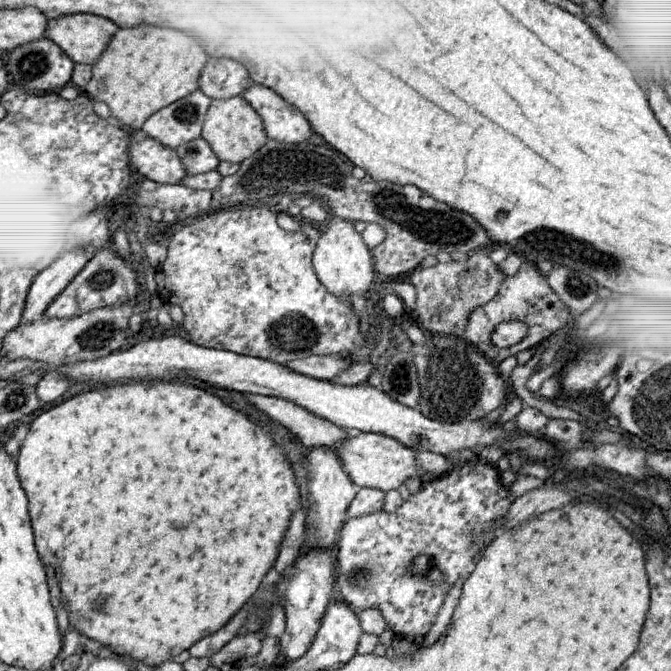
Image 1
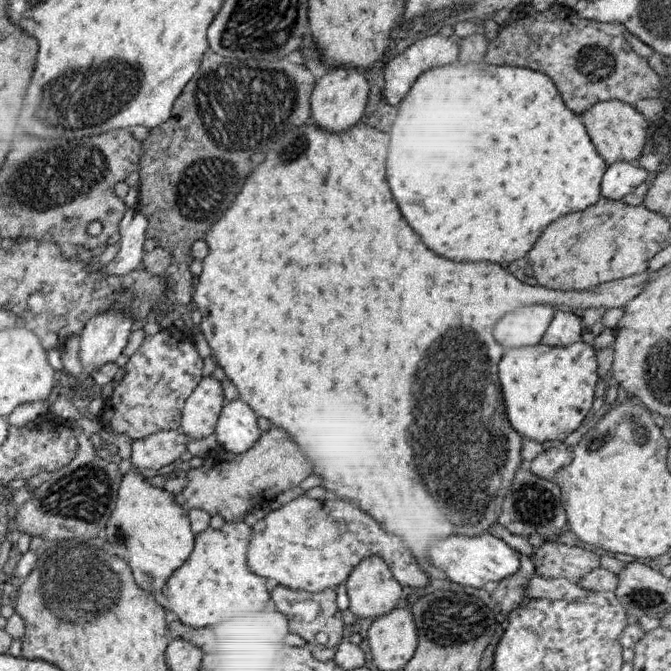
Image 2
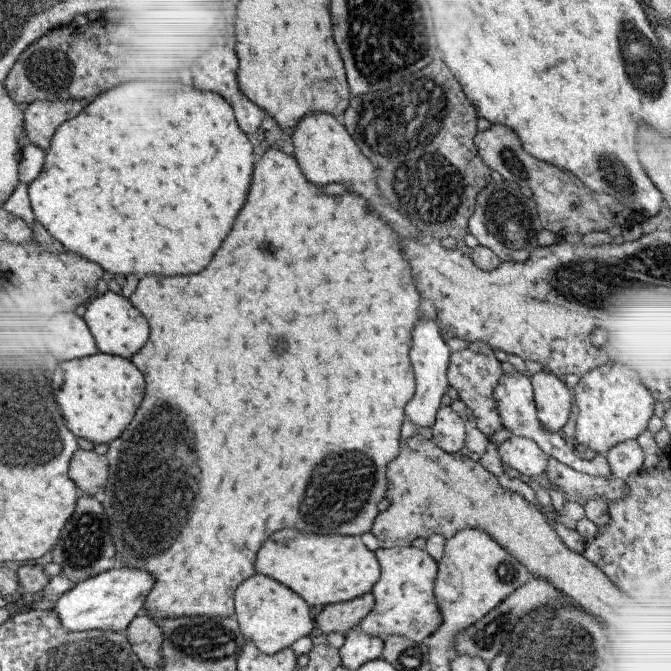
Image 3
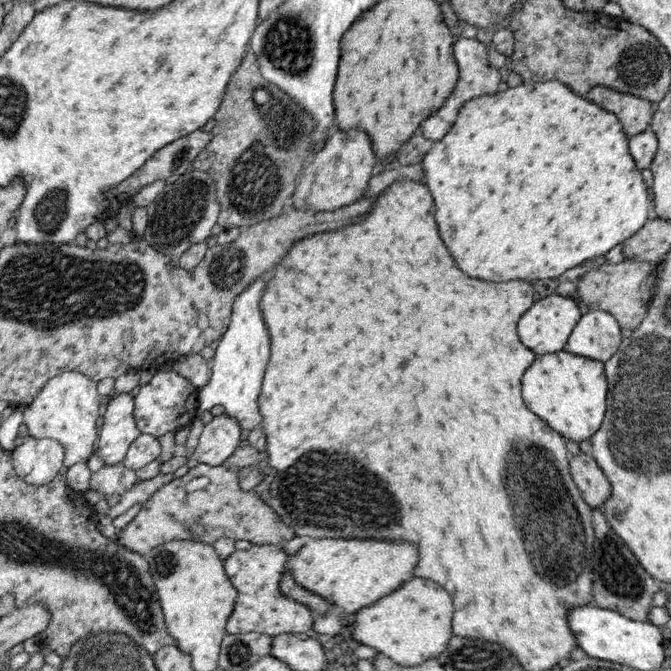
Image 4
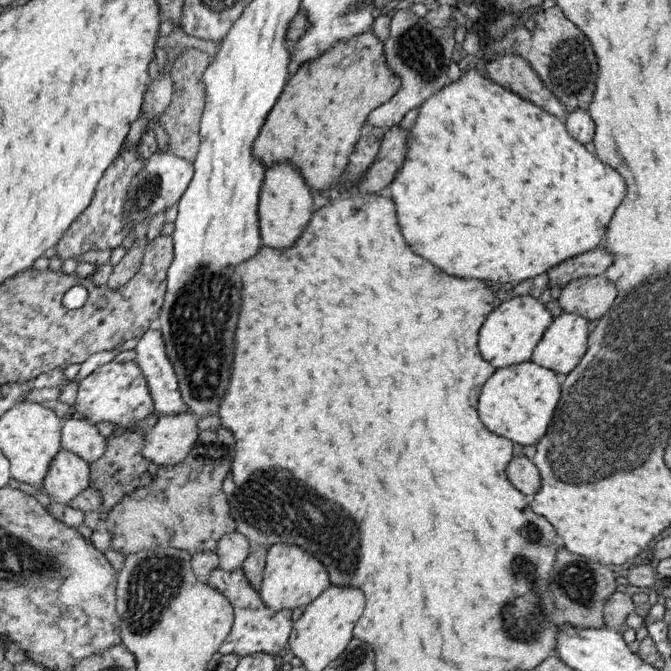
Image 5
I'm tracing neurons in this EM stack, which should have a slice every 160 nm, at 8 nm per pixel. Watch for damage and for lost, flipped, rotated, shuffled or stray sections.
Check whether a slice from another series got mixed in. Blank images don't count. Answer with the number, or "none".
1

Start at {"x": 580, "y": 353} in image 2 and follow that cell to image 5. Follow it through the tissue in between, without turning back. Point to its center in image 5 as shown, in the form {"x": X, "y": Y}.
{"x": 517, "y": 405}

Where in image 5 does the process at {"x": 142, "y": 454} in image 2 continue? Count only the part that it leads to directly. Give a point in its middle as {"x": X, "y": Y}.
{"x": 80, "y": 436}

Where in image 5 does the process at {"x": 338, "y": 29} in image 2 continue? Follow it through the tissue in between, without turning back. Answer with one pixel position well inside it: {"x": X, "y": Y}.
{"x": 318, "y": 115}

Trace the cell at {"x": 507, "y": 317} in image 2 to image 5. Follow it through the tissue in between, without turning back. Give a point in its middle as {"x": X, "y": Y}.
{"x": 510, "y": 334}

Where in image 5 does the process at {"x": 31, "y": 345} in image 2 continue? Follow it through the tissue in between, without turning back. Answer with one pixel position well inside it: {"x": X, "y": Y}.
{"x": 28, "y": 435}

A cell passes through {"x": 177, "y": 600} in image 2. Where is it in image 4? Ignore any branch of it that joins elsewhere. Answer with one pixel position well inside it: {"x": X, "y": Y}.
{"x": 260, "y": 609}

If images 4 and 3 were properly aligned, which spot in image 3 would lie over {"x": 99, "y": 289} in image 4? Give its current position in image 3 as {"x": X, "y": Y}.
{"x": 587, "y": 287}

